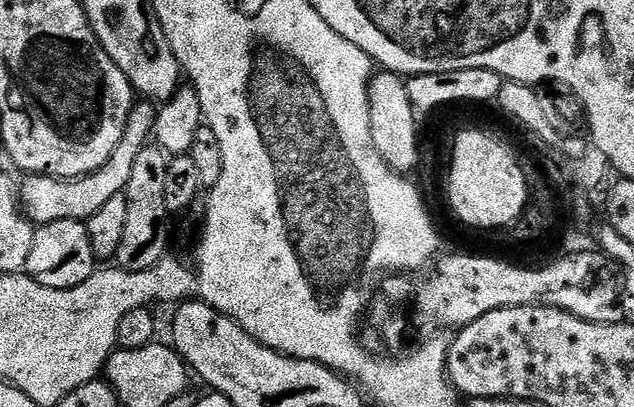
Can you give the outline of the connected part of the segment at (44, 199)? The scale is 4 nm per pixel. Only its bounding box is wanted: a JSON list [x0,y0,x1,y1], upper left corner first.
[21,102,156,225]

